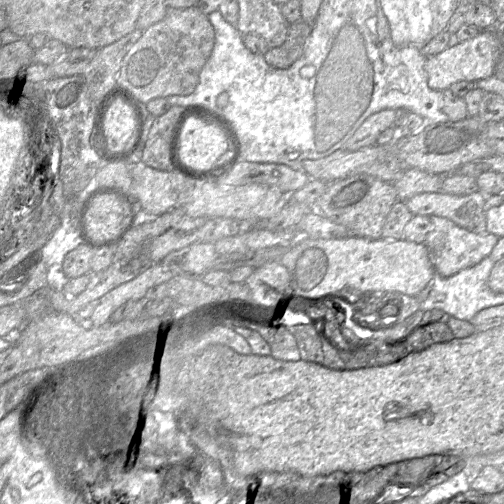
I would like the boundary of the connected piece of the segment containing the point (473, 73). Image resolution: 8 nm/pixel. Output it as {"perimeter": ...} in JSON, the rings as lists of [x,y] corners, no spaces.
{"perimeter":[[[499,29],[481,30],[475,37],[459,42],[452,47],[446,47],[442,52],[429,56],[425,62],[428,74],[427,84],[431,89],[445,91],[459,81],[476,83],[488,78],[495,70],[502,51],[502,36]]]}

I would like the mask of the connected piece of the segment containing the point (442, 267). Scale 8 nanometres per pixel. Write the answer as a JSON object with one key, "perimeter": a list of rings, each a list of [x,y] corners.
{"perimeter":[[[429,216],[431,230],[426,235],[425,246],[428,249],[433,267],[439,275],[450,277],[460,270],[472,267],[488,257],[499,237],[492,233],[476,234],[439,216]]]}

